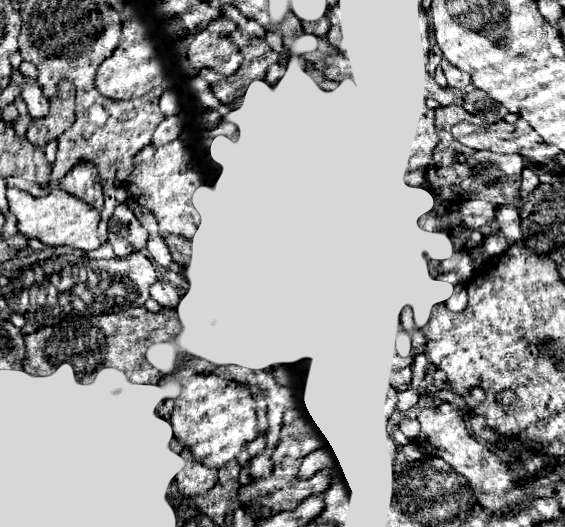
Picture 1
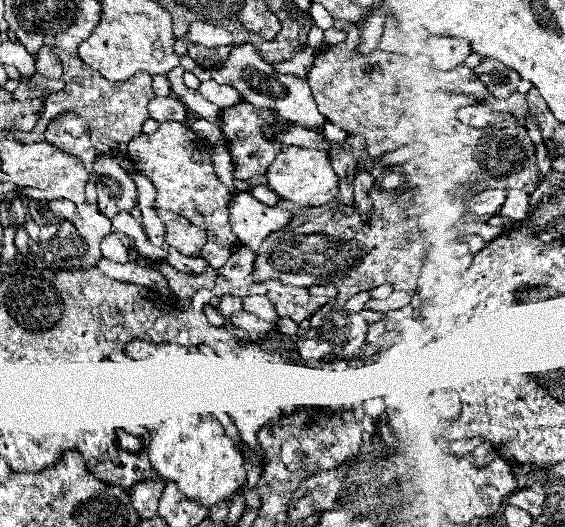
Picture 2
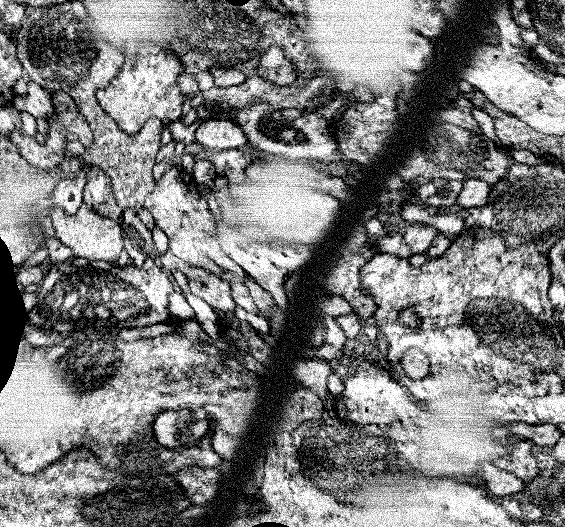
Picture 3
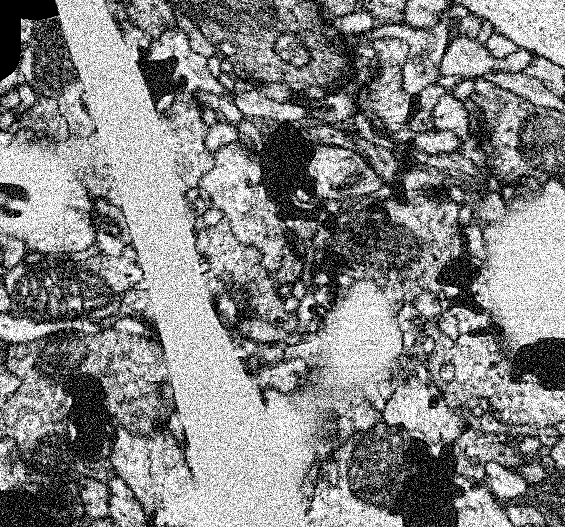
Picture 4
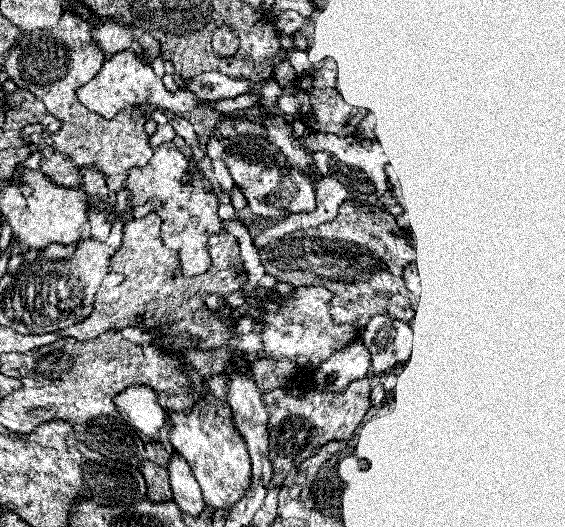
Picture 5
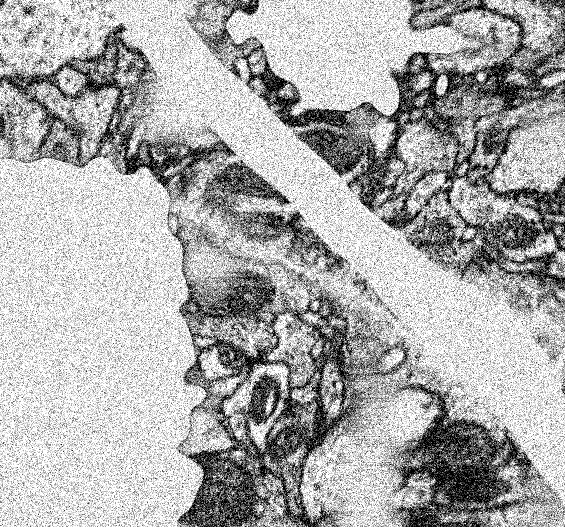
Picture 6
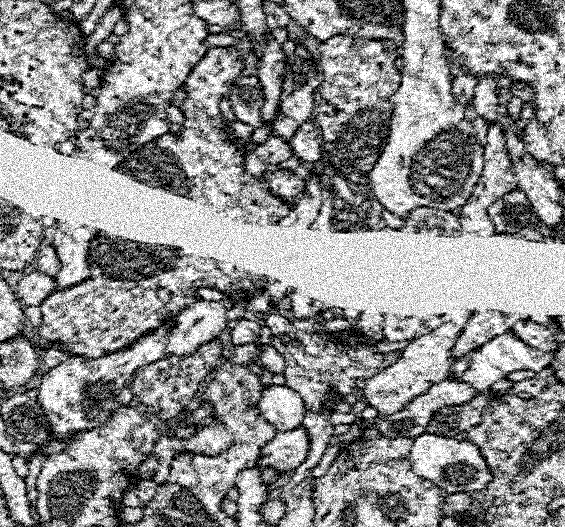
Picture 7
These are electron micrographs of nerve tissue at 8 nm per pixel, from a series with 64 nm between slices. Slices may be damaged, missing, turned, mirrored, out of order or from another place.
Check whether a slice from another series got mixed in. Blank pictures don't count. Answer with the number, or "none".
7

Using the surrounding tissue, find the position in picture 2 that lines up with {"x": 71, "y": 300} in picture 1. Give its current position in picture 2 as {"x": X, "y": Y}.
{"x": 23, "y": 246}

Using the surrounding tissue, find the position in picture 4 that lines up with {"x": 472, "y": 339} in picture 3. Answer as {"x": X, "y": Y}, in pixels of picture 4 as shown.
{"x": 493, "y": 344}

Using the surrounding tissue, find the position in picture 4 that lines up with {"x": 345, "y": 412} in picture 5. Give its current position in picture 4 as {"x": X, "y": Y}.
{"x": 361, "y": 401}

